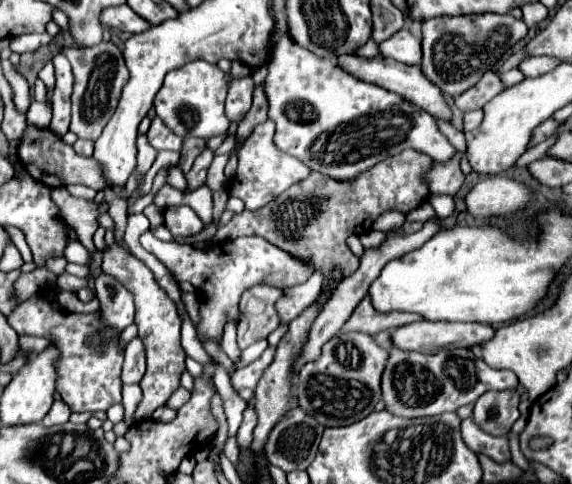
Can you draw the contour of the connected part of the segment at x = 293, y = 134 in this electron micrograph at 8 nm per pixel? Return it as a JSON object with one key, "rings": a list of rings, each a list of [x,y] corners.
{"rings":[[[289,33],[279,39],[279,45],[275,45],[267,69],[269,73],[265,77],[265,95],[269,101],[269,119],[275,123],[275,145],[279,151],[285,151],[287,155],[307,163],[307,167],[313,171],[319,171],[337,181],[351,181],[379,161],[405,149],[421,151],[437,163],[445,163],[451,159],[451,155],[457,153],[447,137],[439,131],[437,119],[427,115],[427,111],[411,105],[403,97],[383,87],[351,77],[351,73],[339,67],[337,57],[321,59],[315,53],[299,47]]]}

